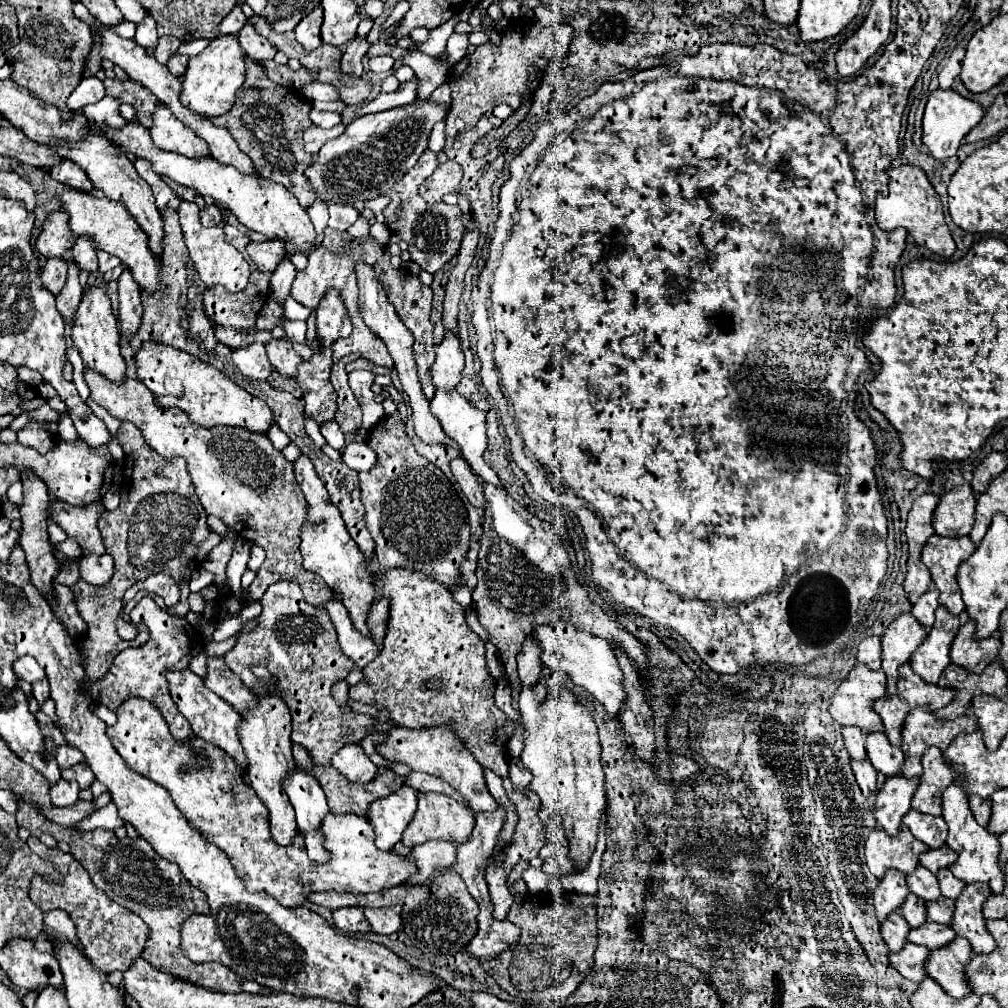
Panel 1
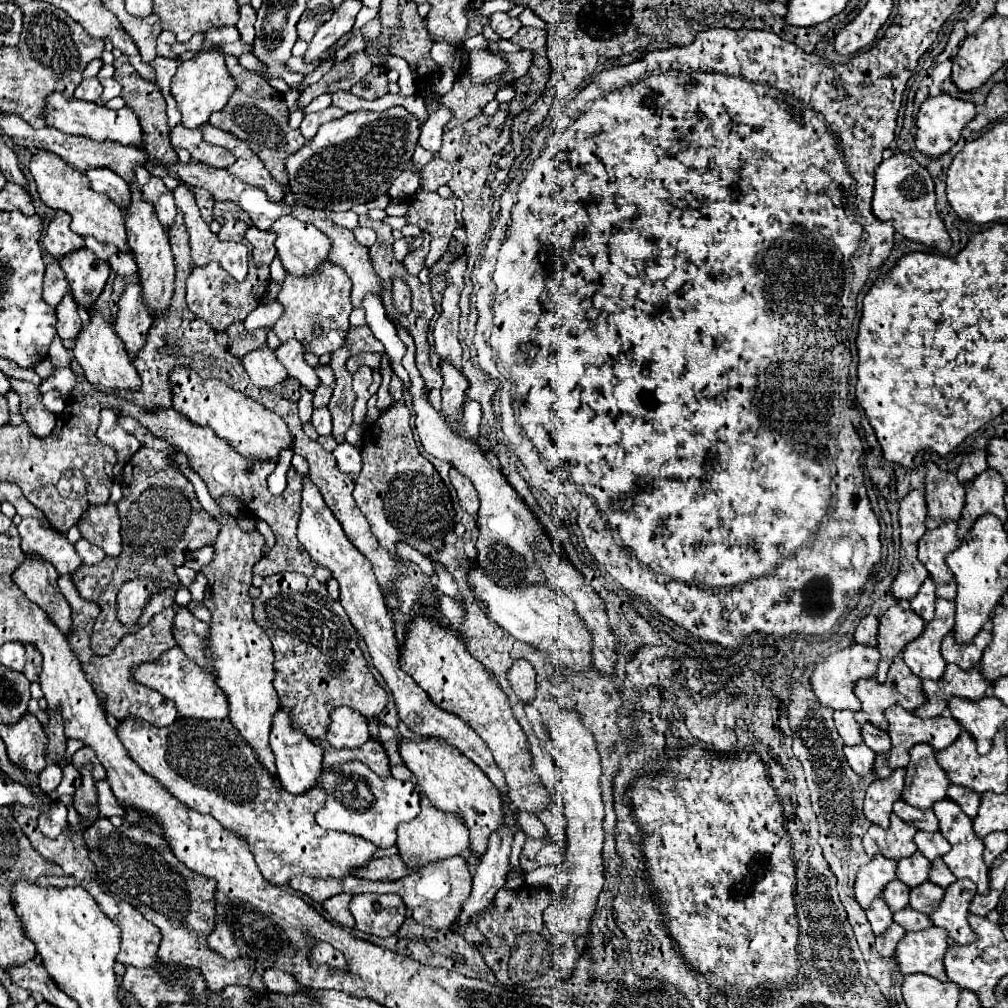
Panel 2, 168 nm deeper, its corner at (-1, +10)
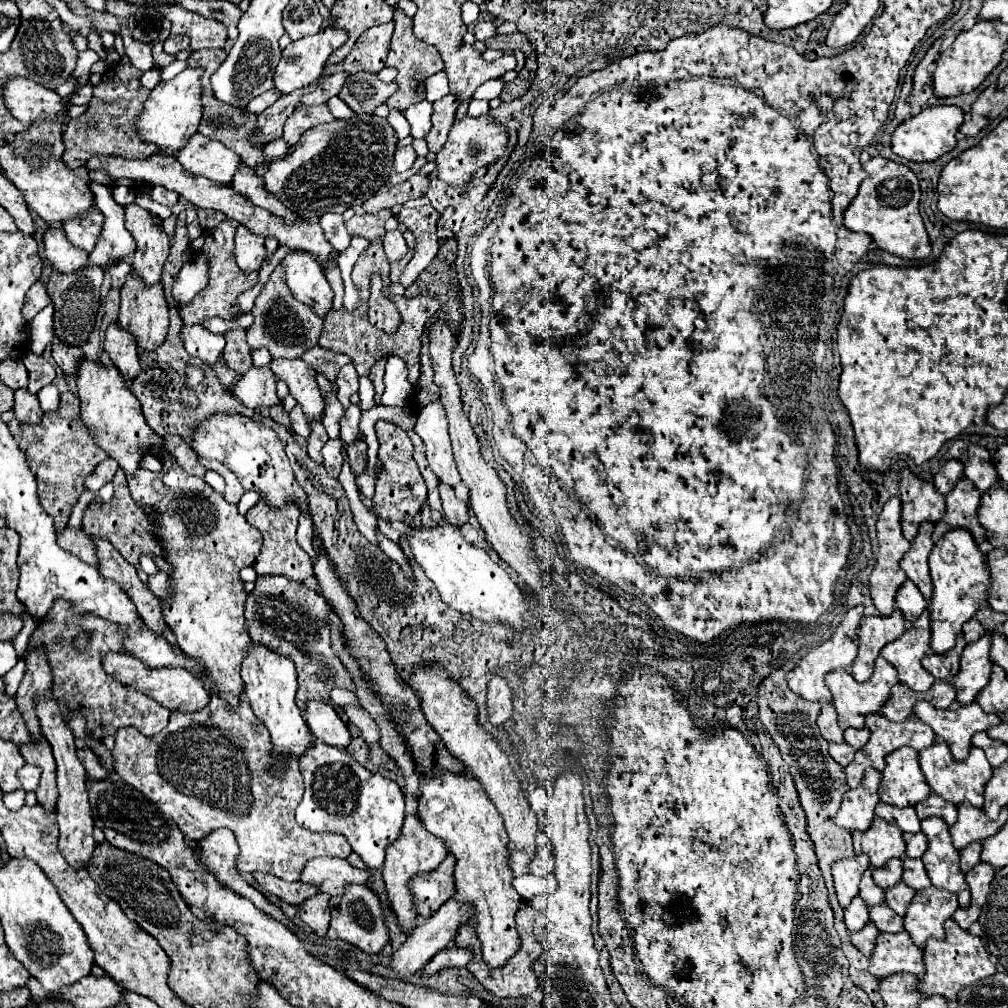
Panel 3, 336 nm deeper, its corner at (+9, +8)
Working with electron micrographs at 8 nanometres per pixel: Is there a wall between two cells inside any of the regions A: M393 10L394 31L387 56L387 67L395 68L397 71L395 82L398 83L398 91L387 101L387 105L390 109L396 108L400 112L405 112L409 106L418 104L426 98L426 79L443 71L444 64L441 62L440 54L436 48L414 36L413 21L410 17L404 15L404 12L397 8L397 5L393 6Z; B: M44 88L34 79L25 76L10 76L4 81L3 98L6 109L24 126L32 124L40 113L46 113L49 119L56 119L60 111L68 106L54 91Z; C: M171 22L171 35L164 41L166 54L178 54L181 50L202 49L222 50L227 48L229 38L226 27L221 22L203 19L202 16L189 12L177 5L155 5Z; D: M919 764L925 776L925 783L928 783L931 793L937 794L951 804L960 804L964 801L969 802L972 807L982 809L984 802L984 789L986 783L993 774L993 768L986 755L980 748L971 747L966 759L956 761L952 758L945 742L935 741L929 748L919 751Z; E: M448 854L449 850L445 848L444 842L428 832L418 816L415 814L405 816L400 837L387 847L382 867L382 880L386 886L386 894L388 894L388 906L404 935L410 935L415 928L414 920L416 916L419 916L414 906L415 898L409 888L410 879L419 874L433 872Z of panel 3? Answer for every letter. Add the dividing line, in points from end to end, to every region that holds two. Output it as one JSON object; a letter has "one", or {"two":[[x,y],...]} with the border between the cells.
{"A":"one","B":"one","C":{"two":[[171,35],[187,35],[190,38],[190,47]]},"D":"one","E":"one"}

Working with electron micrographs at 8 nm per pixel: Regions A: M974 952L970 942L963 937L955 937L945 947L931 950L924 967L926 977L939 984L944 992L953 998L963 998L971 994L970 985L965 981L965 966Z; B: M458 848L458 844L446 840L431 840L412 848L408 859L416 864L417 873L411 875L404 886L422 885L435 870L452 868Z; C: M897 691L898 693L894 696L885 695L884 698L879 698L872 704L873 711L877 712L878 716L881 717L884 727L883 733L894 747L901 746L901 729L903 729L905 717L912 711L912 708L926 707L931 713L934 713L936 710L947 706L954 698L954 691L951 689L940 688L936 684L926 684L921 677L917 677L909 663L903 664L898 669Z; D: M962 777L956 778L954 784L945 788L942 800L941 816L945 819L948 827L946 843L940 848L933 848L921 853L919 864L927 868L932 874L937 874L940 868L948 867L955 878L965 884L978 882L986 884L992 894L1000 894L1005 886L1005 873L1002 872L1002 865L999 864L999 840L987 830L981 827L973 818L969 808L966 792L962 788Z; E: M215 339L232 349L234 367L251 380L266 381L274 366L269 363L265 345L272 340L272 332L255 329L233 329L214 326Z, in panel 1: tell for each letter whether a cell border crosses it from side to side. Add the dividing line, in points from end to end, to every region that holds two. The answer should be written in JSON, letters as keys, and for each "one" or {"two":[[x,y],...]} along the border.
{"A":"one","B":"one","C":"one","D":{"two":[[946,842],[956,854],[956,858],[948,867]]},"E":{"two":[[264,345],[256,341],[247,346],[232,349]]}}

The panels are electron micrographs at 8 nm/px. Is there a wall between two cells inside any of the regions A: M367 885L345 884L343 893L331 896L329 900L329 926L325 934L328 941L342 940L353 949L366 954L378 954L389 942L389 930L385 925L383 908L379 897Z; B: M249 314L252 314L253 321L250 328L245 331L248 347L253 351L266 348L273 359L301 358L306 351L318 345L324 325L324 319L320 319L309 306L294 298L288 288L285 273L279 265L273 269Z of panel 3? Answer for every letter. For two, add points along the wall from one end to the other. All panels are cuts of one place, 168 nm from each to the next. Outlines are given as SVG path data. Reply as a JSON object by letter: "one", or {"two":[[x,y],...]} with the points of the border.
{"A":"one","B":"one"}

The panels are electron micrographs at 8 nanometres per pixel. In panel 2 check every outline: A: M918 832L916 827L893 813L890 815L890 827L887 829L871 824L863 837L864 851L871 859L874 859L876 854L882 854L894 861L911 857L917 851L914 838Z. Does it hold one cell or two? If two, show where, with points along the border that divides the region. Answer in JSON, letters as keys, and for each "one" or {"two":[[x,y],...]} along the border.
{"A":"one"}

